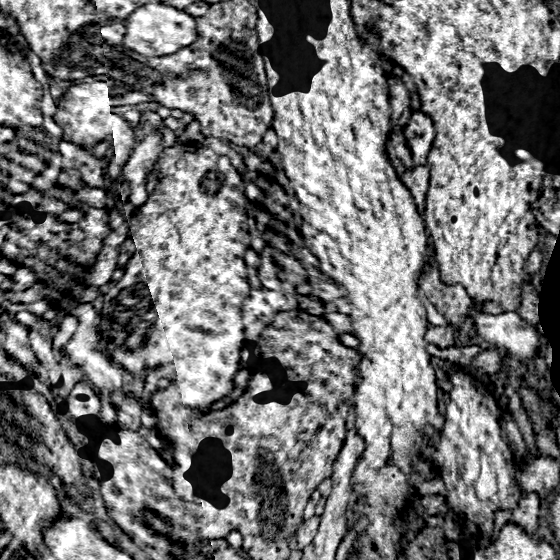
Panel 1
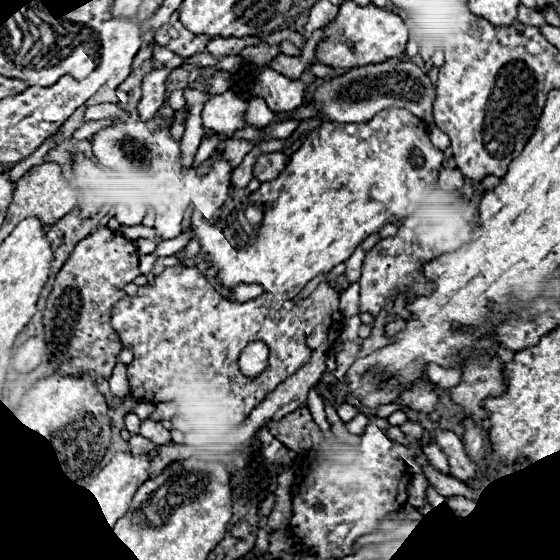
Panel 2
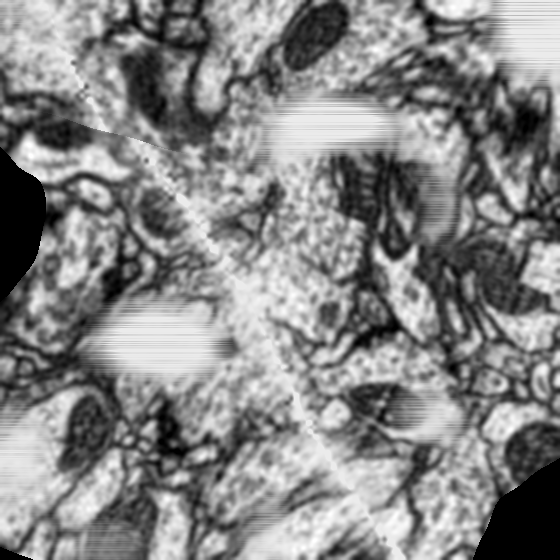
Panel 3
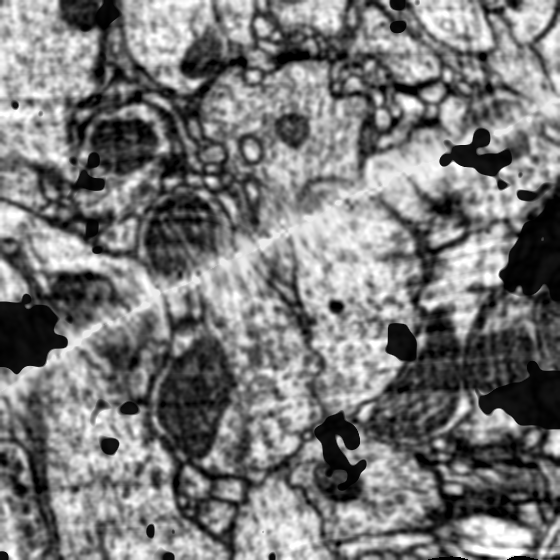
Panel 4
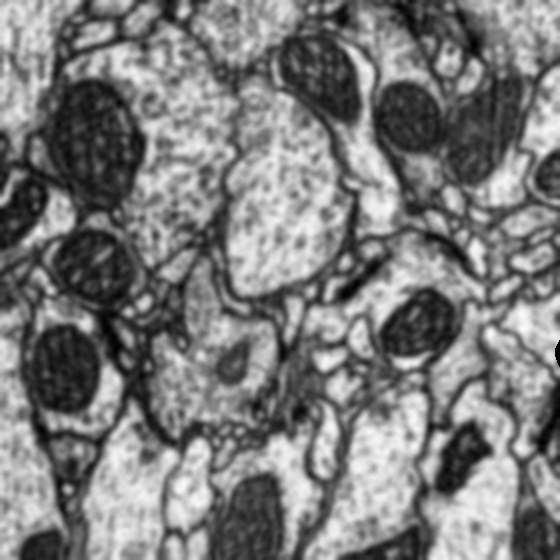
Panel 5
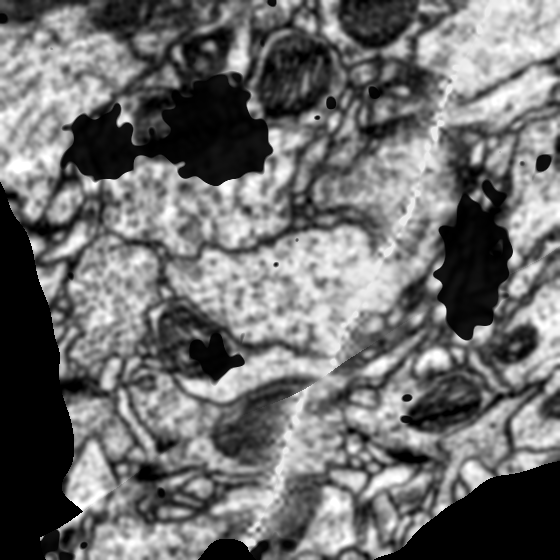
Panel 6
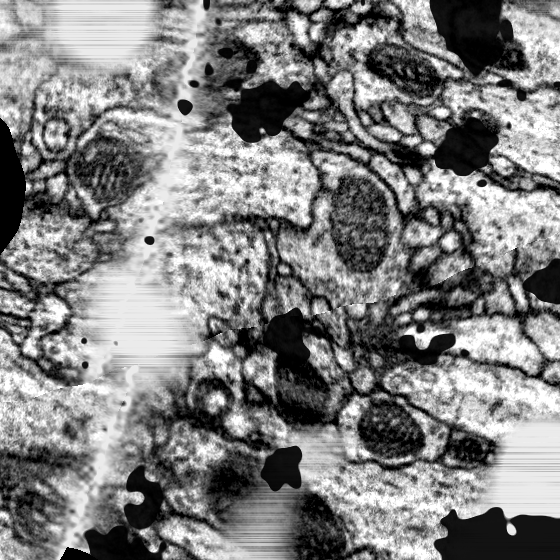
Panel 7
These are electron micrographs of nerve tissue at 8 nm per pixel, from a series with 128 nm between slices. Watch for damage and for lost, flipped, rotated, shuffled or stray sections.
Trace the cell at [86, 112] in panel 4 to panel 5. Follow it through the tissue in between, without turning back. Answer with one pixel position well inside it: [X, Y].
[71, 458]

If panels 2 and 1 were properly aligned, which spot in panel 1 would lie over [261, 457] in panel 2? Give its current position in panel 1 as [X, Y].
[380, 463]

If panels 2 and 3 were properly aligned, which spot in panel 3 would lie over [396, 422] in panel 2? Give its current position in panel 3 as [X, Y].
[118, 225]

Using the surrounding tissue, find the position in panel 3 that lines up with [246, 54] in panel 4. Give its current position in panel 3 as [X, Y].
[141, 420]

